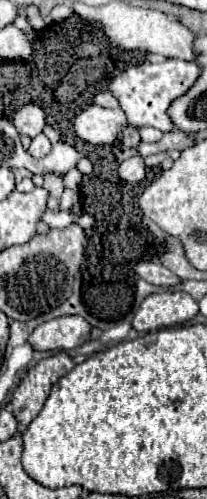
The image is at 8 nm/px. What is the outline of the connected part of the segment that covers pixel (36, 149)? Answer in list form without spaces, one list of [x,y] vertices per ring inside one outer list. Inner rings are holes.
[[[38,134],[34,140],[32,140],[32,144],[30,144],[30,148],[28,148],[28,154],[30,156],[34,156],[34,158],[42,158],[42,156],[46,156],[48,152],[50,152],[50,140],[44,136],[44,134]]]

